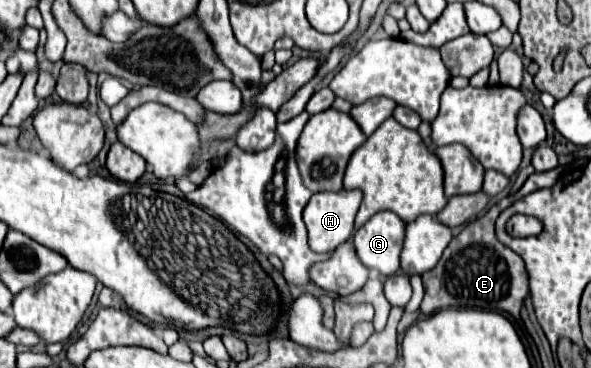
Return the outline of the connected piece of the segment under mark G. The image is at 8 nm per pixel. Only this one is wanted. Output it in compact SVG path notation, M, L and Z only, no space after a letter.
M377 212L355 232L355 250L367 268L375 268L385 276L399 270L405 222L393 212Z

